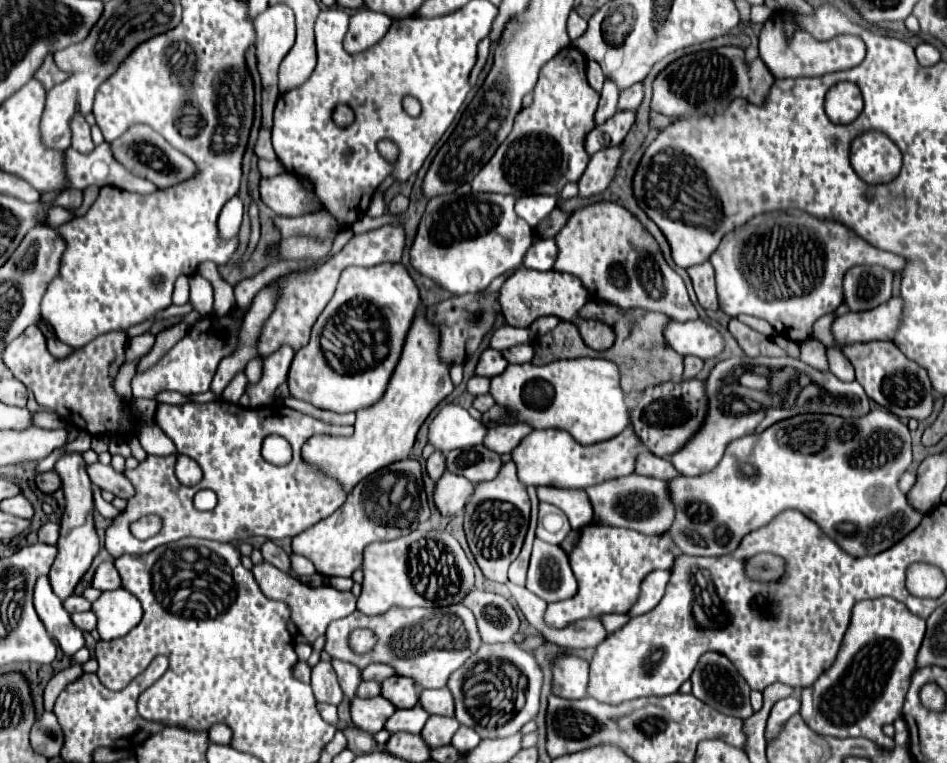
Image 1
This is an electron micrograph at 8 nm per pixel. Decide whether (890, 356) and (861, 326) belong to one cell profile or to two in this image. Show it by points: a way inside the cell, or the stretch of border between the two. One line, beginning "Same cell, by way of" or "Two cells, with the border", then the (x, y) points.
Two cells, with the border (842, 350), (843, 347), (852, 346), (852, 344), (863, 344), (870, 343), (873, 341), (892, 341)

